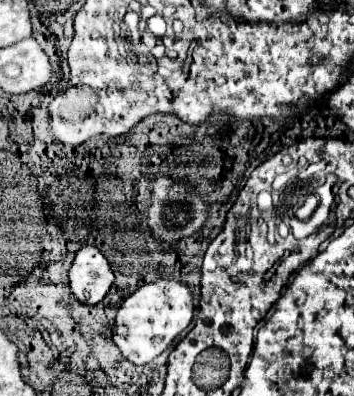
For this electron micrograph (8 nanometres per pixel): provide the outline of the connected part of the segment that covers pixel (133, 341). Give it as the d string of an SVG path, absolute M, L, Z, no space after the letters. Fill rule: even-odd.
M160 277L152 283L144 283L130 297L124 299L116 315L112 339L128 361L132 361L134 365L146 365L190 325L192 315L192 287L176 277Z

